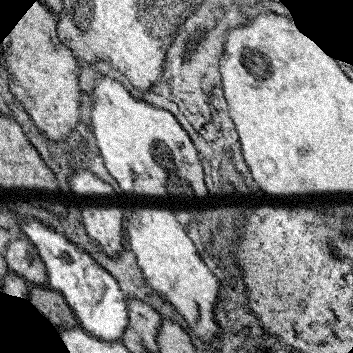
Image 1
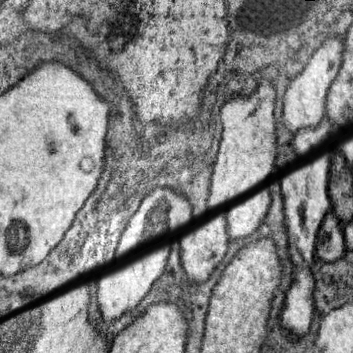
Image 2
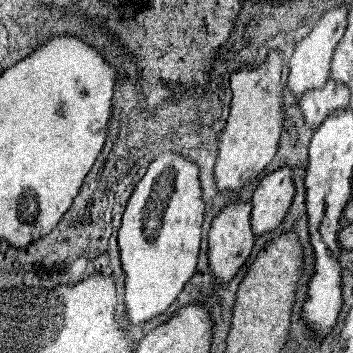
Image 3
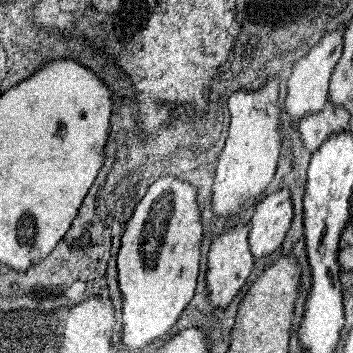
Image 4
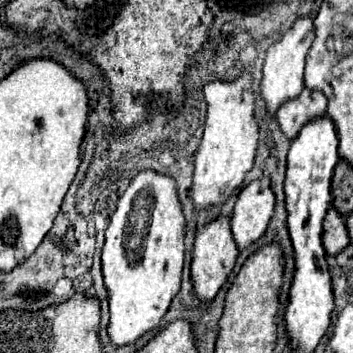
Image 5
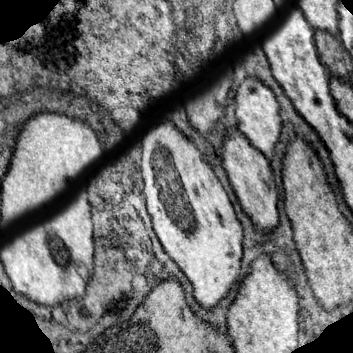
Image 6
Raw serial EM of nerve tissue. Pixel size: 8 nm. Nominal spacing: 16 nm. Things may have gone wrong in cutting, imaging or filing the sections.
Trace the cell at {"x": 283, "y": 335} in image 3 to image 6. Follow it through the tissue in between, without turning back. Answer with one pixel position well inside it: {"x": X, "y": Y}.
{"x": 327, "y": 243}

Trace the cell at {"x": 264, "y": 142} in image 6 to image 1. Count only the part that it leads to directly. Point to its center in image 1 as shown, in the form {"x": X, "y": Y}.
{"x": 101, "y": 218}

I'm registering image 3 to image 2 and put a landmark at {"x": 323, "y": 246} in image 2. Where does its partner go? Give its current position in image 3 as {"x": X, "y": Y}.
{"x": 345, "y": 232}

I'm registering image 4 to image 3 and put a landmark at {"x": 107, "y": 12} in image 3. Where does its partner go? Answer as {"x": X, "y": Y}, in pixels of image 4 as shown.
{"x": 105, "y": 33}

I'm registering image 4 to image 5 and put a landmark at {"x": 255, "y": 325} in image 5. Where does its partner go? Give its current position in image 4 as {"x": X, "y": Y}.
{"x": 266, "y": 339}

